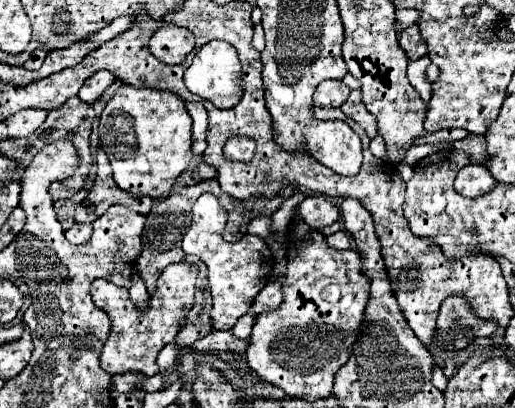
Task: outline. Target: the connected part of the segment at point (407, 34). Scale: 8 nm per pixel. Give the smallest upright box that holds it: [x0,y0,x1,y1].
[398,25,426,61]

